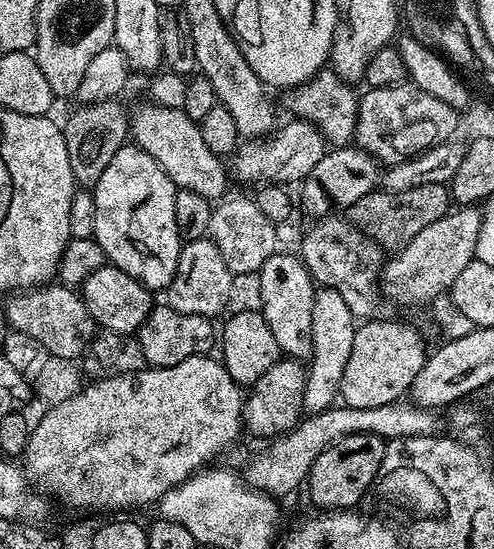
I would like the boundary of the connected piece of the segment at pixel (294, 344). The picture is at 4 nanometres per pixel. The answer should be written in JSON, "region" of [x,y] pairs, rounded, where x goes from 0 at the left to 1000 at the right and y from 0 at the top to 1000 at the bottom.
{"region":[[[561,461],[528,483],[522,495],[528,552],[524,557],[530,561],[538,592],[547,592],[547,607],[555,607],[555,621],[563,621],[569,641],[581,652],[621,658],[632,650],[632,579],[642,525],[636,521],[630,497],[615,485],[615,474],[597,463],[591,464]]]}

